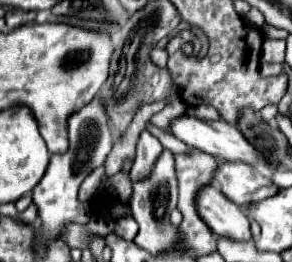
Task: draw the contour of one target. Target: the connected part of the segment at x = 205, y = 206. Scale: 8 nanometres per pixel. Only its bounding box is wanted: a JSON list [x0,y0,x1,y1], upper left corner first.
[197,185,249,241]

